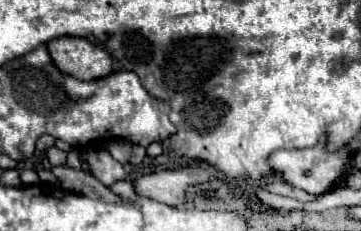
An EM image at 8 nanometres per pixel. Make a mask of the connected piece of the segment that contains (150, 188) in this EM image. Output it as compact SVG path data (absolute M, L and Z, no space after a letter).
M201 163L197 167L185 167L177 171L159 171L141 175L135 179L133 187L137 189L137 195L141 197L153 197L155 201L161 201L165 205L183 207L187 201L187 189L191 185L207 185L215 179L215 171L211 171L207 163Z

